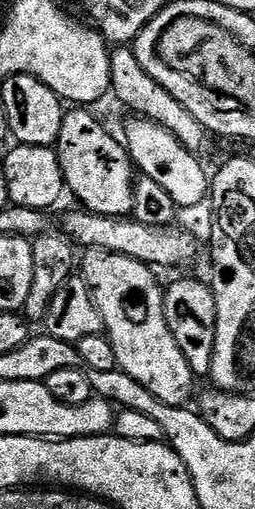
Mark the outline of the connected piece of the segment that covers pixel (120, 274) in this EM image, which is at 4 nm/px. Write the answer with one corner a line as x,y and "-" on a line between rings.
92,248
81,256
81,275
91,287
97,310
101,310
105,335
111,341
113,354
117,354
118,371
141,382
161,402
181,408
192,403
197,377
165,322
165,288
154,274
152,265
109,250

